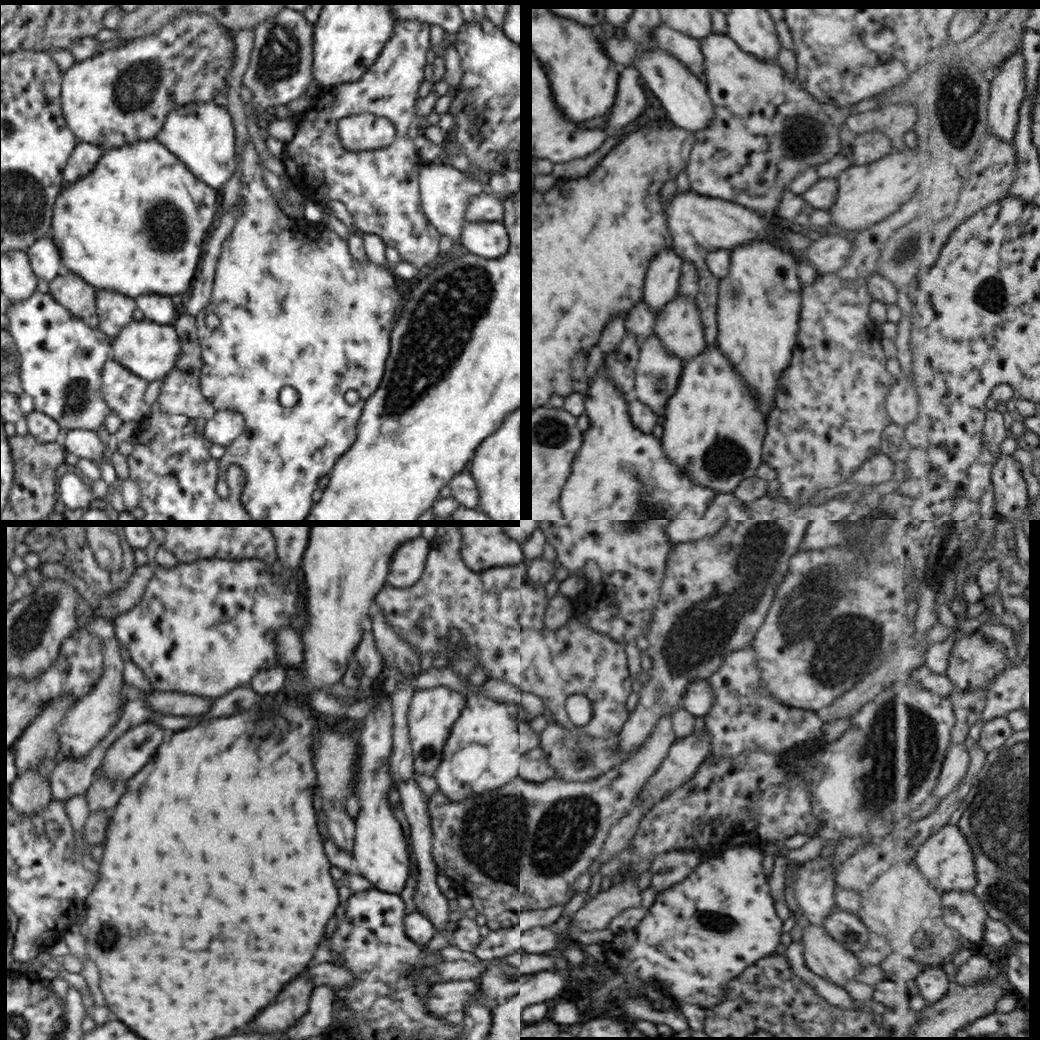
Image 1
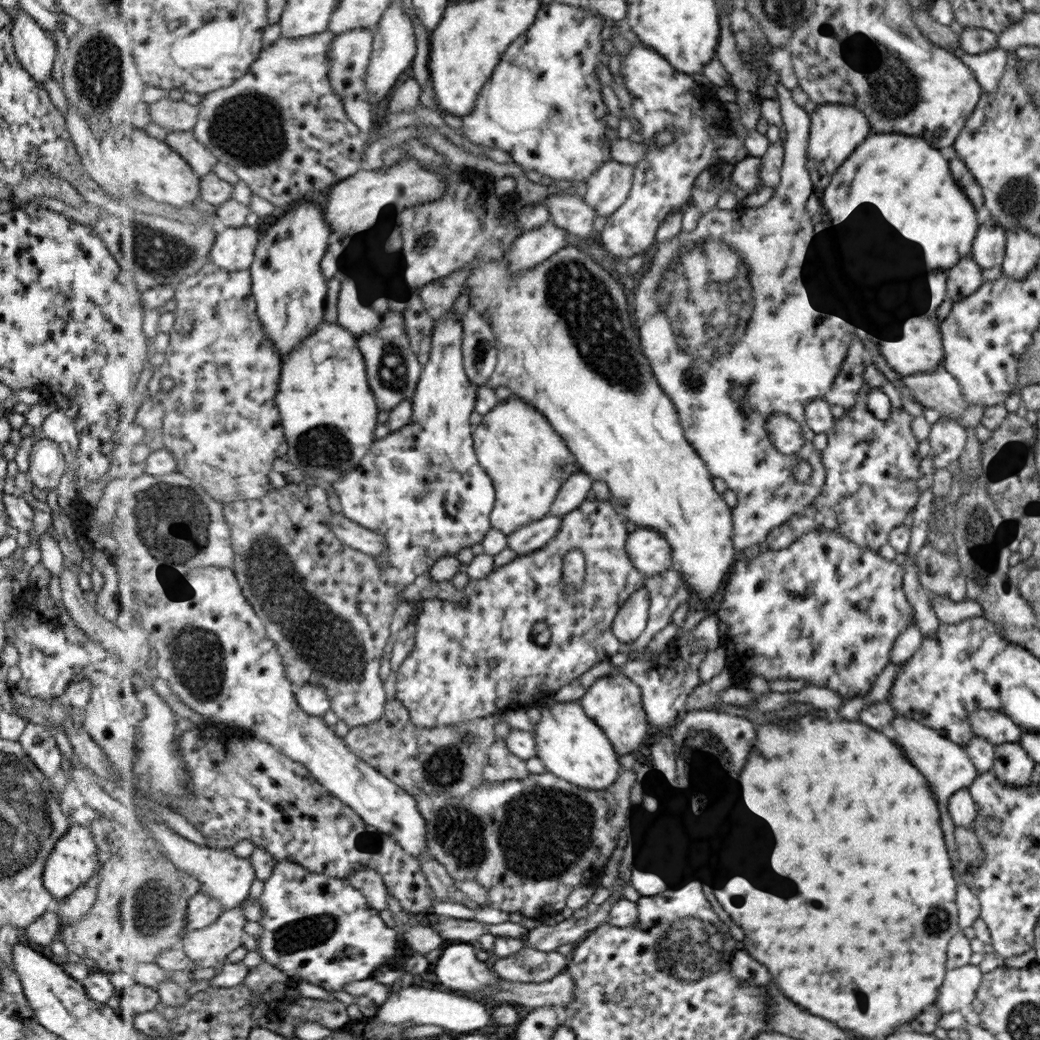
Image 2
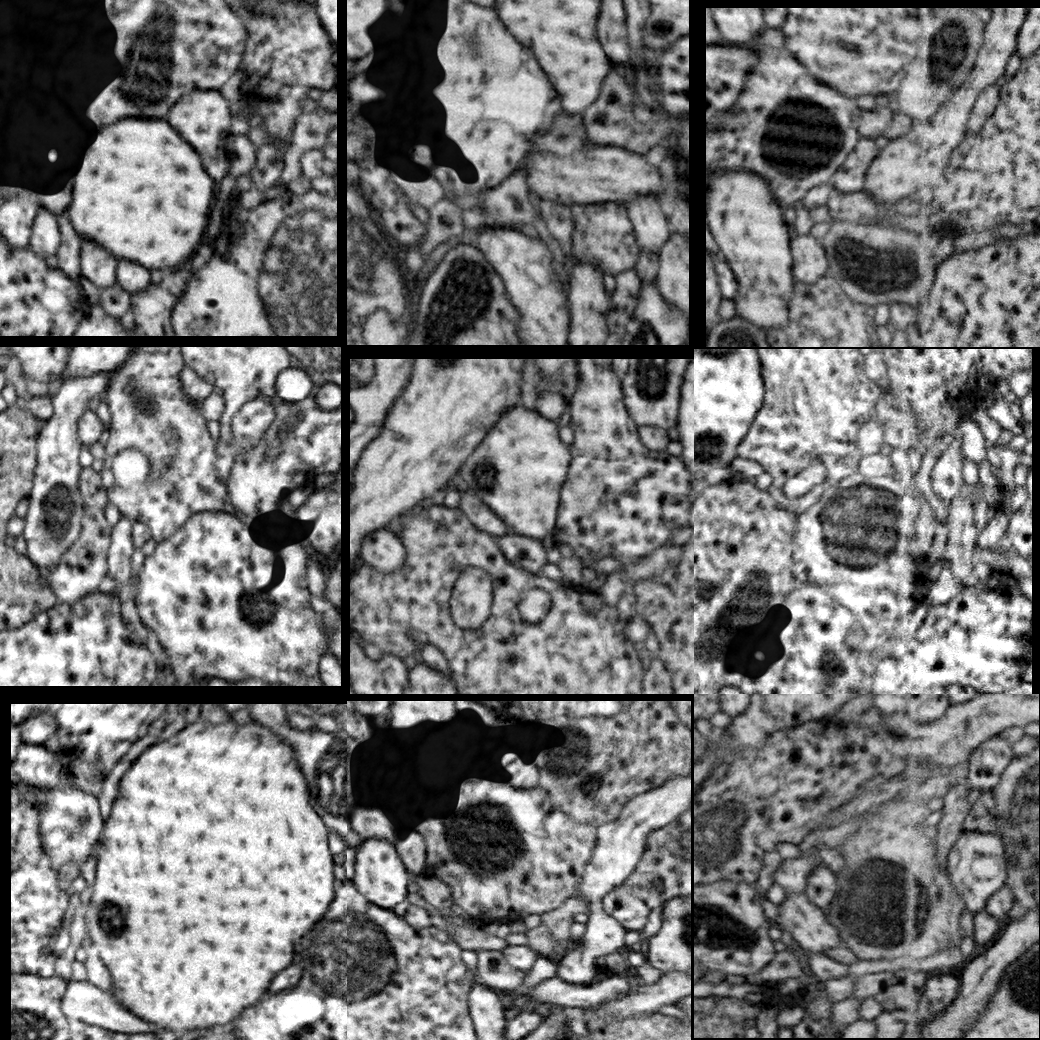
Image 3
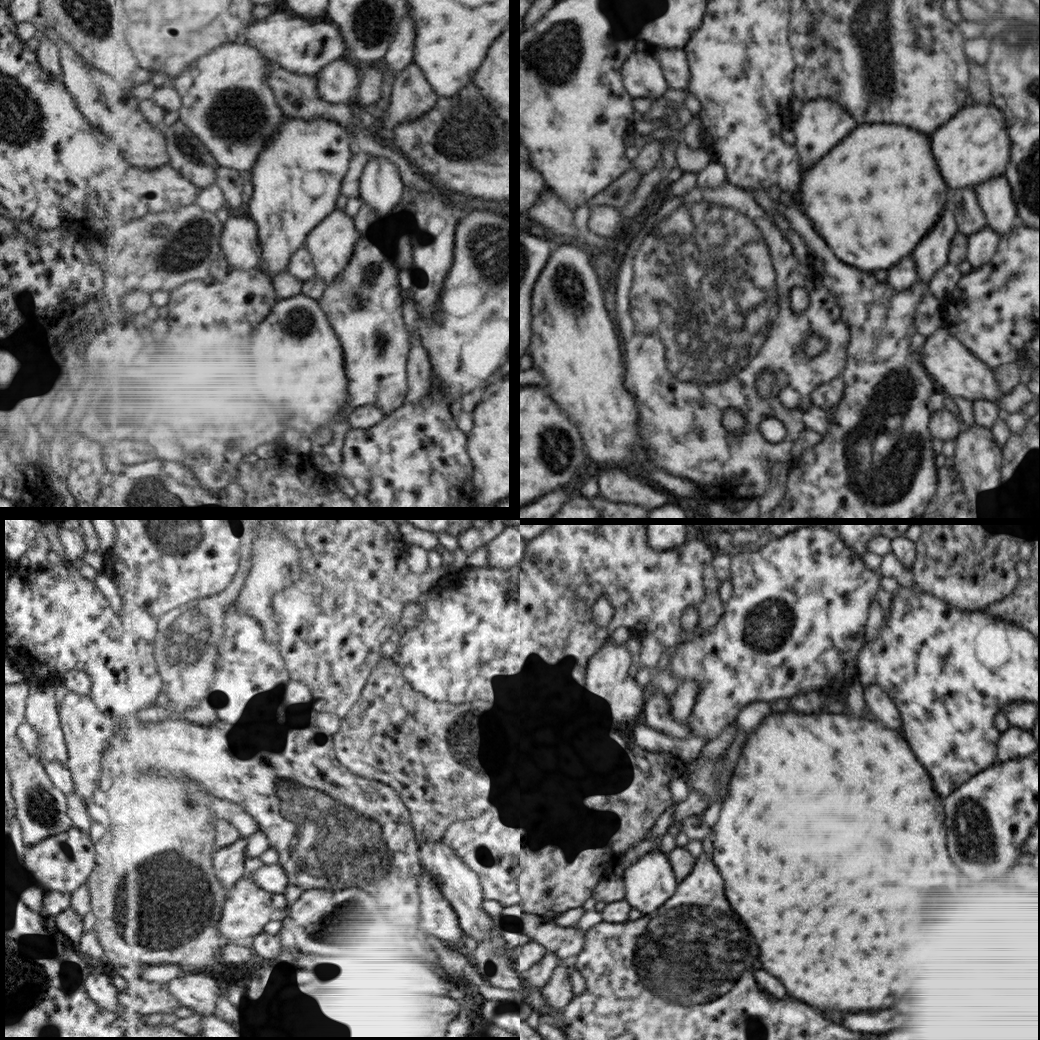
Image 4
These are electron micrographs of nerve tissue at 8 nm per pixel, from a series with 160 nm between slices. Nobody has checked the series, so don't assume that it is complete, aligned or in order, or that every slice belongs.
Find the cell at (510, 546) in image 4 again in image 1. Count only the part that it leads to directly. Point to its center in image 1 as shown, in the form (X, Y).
(482, 543)

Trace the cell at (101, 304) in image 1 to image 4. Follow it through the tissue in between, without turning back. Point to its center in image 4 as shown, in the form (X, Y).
(932, 253)

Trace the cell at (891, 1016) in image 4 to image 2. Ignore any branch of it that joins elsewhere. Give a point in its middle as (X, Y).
(961, 985)

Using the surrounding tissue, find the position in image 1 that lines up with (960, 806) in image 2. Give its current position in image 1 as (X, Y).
(86, 812)

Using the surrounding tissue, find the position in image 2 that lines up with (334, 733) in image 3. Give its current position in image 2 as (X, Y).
(715, 723)

